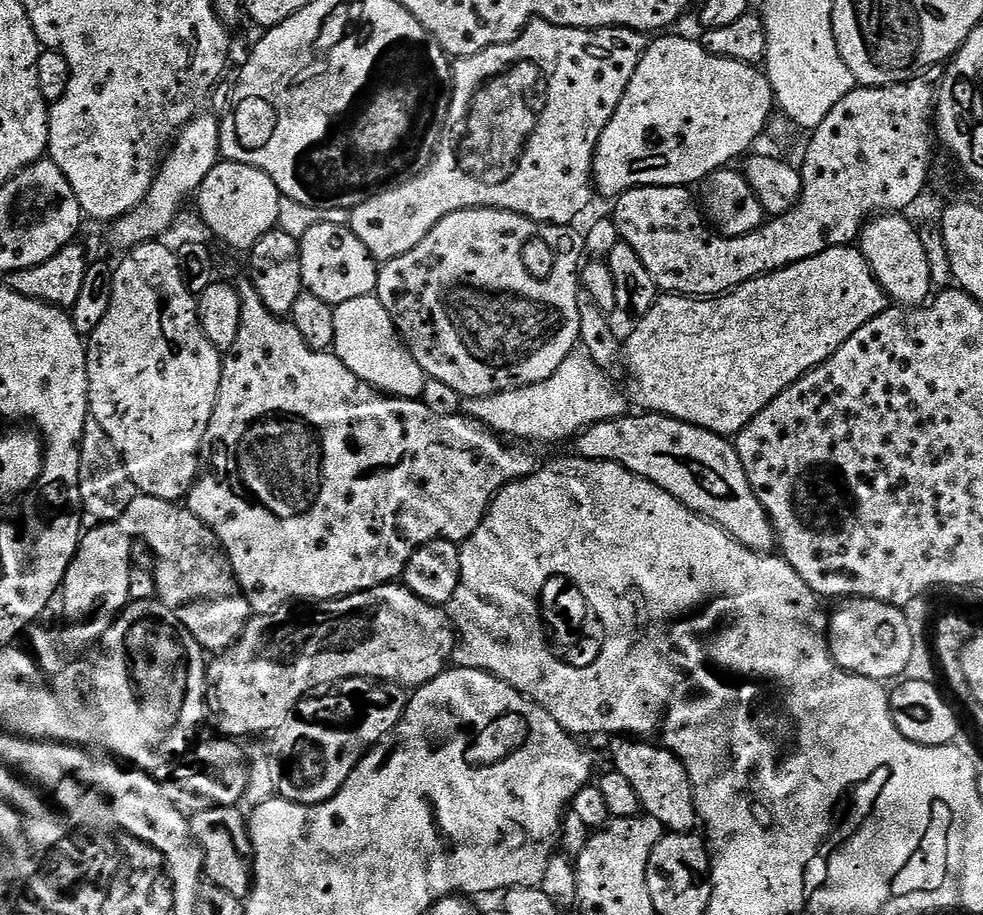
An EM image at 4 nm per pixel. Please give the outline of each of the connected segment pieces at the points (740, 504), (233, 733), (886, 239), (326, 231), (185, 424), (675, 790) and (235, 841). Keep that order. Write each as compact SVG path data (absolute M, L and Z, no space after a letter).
M658 412L636 415L640 416L625 414L579 429L575 455L598 462L614 462L654 482L666 490L666 494L678 498L682 506L705 516L750 550L768 554L776 548L770 518L762 502L758 502L736 453L736 445L729 437L675 420L673 416L661 416Z
M393 582L374 586L370 590L355 592L349 596L339 596L333 600L305 600L303 602L288 602L283 606L277 606L270 614L256 614L248 621L248 625L242 630L242 634L225 652L219 653L215 657L216 661L208 664L208 694L206 697L206 716L217 728L219 735L224 738L241 738L240 736L252 736L255 732L275 733L280 727L280 723L296 708L297 702L305 696L315 693L317 690L327 689L329 686L339 685L341 680L351 680L353 678L367 678L373 682L391 682L399 684L408 690L415 690L438 678L449 667L453 659L456 645L456 629L452 626L452 619L443 607L426 602L418 598L403 583Z
M880 214L860 229L858 247L885 296L896 306L920 306L933 295L929 263L918 234L904 214Z
M322 222L310 227L299 242L304 286L307 292L314 294L314 298L322 298L322 302L335 306L375 293L378 262L370 250L358 242L349 225Z
M149 242L138 244L135 248L129 248L123 253L120 265L115 265L112 273L114 282L114 294L110 294L110 310L106 310L106 318L87 337L88 349L88 411L91 419L106 430L110 442L116 448L116 454L120 458L123 471L134 482L137 491L148 497L160 498L163 501L179 503L183 501L196 477L200 475L200 447L202 438L206 434L206 426L210 426L210 418L214 414L214 406L218 402L218 390L222 382L222 366L224 365L221 352L206 338L206 334L200 325L200 315L196 309L197 297L186 290L186 282L182 278L182 270L178 270L178 258L175 251L164 242Z
M616 738L612 744L611 767L624 775L638 793L643 811L658 818L668 832L692 832L698 824L692 783L686 766L668 748L640 738Z
M222 807L191 813L192 837L204 849L204 876L207 883L218 886L241 898L252 891L252 869L247 855L236 848L251 849L252 839L248 836L248 821L239 807Z

